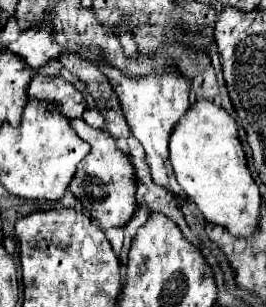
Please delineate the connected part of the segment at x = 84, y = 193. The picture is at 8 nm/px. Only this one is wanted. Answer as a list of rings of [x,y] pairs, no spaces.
[[[83,118],[71,120],[71,128],[91,146],[91,152],[87,158],[79,164],[69,190],[75,194],[77,200],[81,200],[83,208],[89,212],[89,216],[101,226],[103,230],[109,228],[123,228],[133,218],[137,200],[135,200],[135,170],[131,168],[131,162],[127,160],[127,154],[123,154],[115,140],[105,130],[91,128]]]

